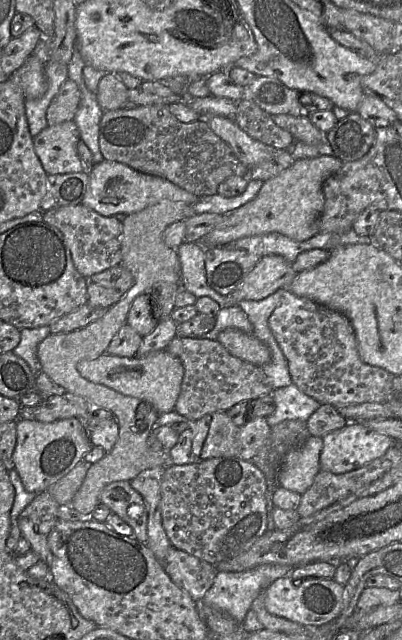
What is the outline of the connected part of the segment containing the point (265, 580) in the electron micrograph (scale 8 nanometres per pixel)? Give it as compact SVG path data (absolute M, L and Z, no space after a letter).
M264 564L241 572L217 571L211 588L199 601L200 605L217 609L232 617L237 623L242 624L253 601L261 593L264 593L275 580L288 576L294 568L287 565Z

